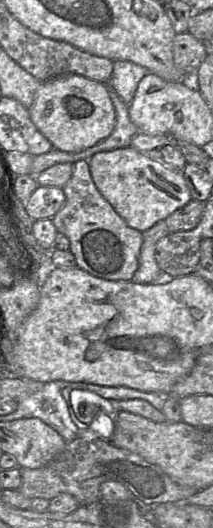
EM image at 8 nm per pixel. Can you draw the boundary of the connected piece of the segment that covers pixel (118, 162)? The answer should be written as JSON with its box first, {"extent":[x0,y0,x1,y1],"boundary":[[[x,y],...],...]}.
{"extent":[88,146,191,232],"boundary":[[[132,146],[98,152],[88,160],[95,186],[126,224],[145,232],[191,200],[183,172],[151,159]]]}

